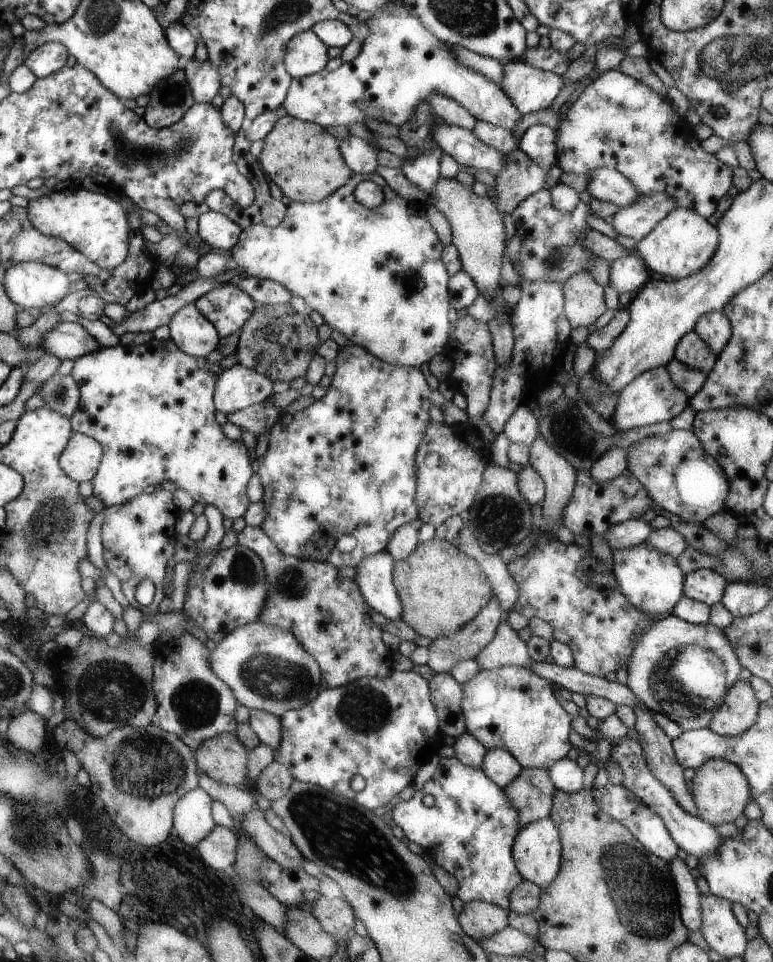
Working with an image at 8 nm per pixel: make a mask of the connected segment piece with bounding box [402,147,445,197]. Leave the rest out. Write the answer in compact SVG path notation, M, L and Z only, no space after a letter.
M436 147L422 152L414 160L403 161L402 168L406 178L423 190L430 197L436 183L440 180L440 159L445 152Z

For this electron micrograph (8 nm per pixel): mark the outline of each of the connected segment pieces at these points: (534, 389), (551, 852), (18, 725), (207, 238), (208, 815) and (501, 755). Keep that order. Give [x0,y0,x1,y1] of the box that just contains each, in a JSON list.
[[481,275,573,434],[513,817,562,890],[4,710,47,752],[198,211,243,251],[174,786,217,846],[480,749,523,787]]

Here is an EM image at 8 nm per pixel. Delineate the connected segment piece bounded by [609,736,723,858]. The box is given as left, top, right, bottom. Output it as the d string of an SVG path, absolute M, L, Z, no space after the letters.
M627 736L612 739L610 743L609 756L612 760L617 761L618 766L622 768L622 774L624 774L621 784L662 818L679 848L685 850L687 854L694 854L698 858L699 856L707 857L709 854L717 853L723 845L723 840L720 834L716 832L715 826L700 817L688 814L688 811L680 806L671 790L663 782L660 782L655 774L652 774L650 767L647 765L642 744Z

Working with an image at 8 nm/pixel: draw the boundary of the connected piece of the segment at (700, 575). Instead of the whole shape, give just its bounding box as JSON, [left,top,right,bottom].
[684,569,728,607]

